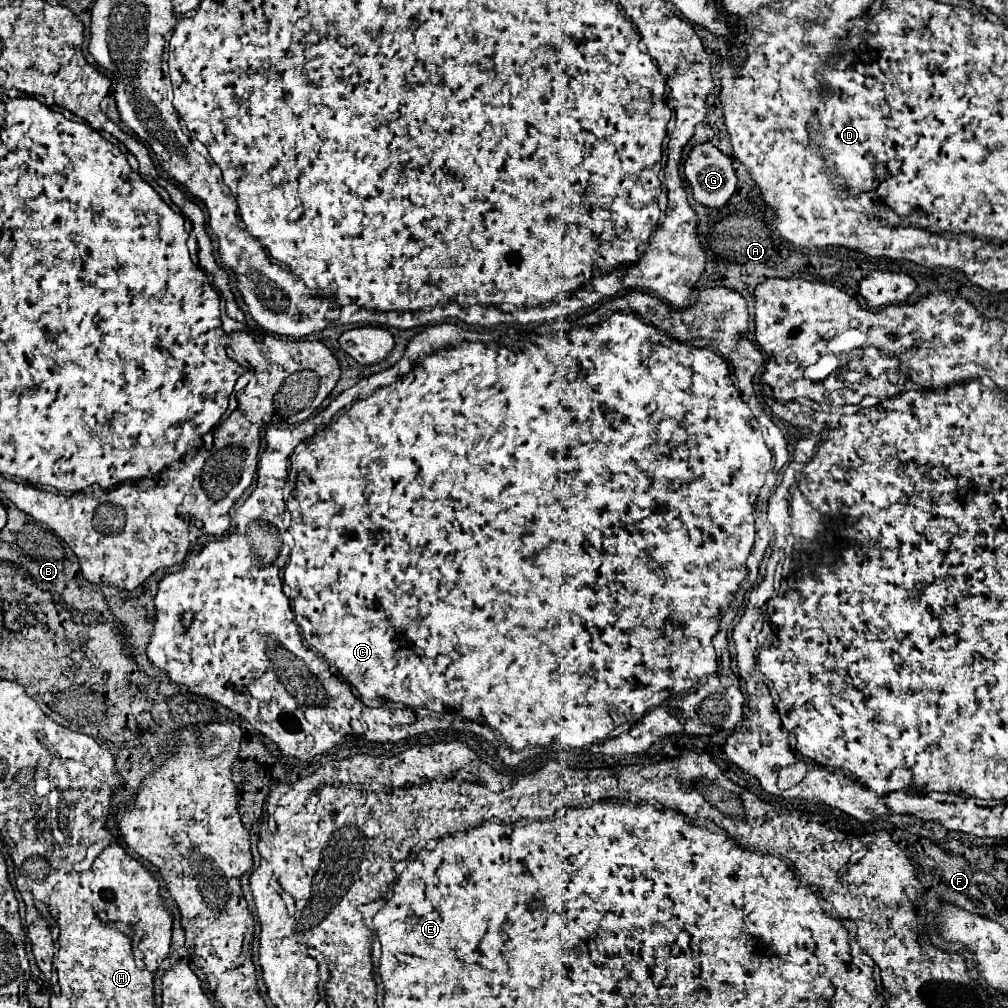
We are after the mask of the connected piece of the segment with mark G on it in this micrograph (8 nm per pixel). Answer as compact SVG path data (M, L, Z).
M696 144L684 162L686 180L692 186L696 202L722 208L736 190L732 160L714 144Z

